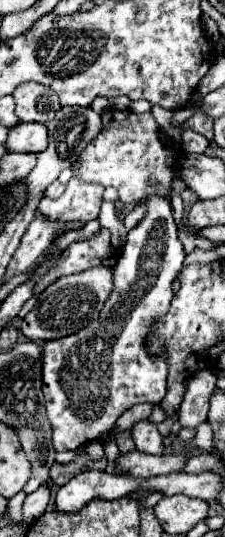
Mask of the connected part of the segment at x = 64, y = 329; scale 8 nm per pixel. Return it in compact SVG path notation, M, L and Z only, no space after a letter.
M96 266L80 274L62 276L38 296L34 308L22 320L20 332L28 340L44 340L44 342L74 334L80 328L88 326L94 318L98 318L104 300L108 298L110 292L112 292L112 270L106 266Z

